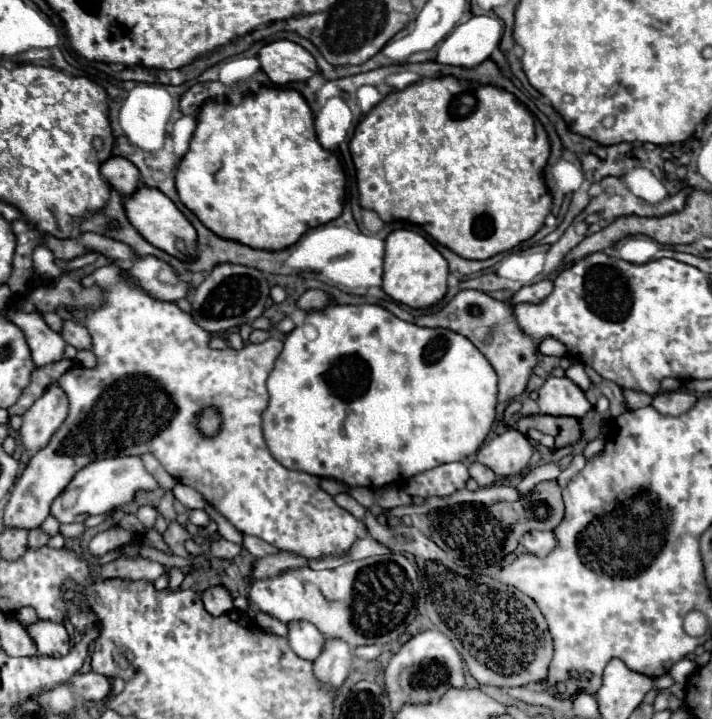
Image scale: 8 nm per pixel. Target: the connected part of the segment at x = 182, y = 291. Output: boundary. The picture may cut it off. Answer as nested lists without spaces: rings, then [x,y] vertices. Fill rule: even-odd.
[[[144,256],[142,260],[136,260],[128,274],[132,274],[142,284],[142,288],[158,300],[174,302],[188,296],[190,286],[180,280],[170,264],[154,256]]]

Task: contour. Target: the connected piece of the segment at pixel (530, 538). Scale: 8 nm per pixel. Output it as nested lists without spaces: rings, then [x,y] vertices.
[[[534,530],[534,532],[528,532],[524,534],[522,538],[522,544],[528,552],[536,554],[536,556],[546,556],[554,550],[556,546],[556,536],[552,530]]]

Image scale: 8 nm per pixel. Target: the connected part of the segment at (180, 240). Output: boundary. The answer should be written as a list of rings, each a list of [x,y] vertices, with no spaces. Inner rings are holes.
[[[146,184],[138,186],[132,196],[124,198],[124,210],[130,220],[130,224],[156,248],[182,258],[182,260],[194,260],[196,258],[196,230],[188,222],[188,218],[176,208],[176,204],[164,196],[158,188],[150,188]]]

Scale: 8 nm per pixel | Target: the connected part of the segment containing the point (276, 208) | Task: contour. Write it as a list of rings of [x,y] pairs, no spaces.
[[[262,86],[258,92],[247,94],[240,104],[230,104],[230,102],[218,102],[218,100],[206,100],[200,108],[200,114],[196,118],[196,130],[190,140],[188,152],[182,156],[176,172],[176,190],[178,198],[182,204],[192,210],[204,226],[208,226],[212,232],[216,232],[222,238],[232,238],[236,242],[242,242],[250,248],[262,248],[262,250],[282,250],[292,246],[306,230],[328,224],[330,220],[338,218],[344,208],[344,184],[346,176],[344,170],[336,158],[334,152],[324,150],[316,138],[314,132],[314,114],[306,102],[306,98],[298,90],[280,90],[280,88],[268,88]]]

